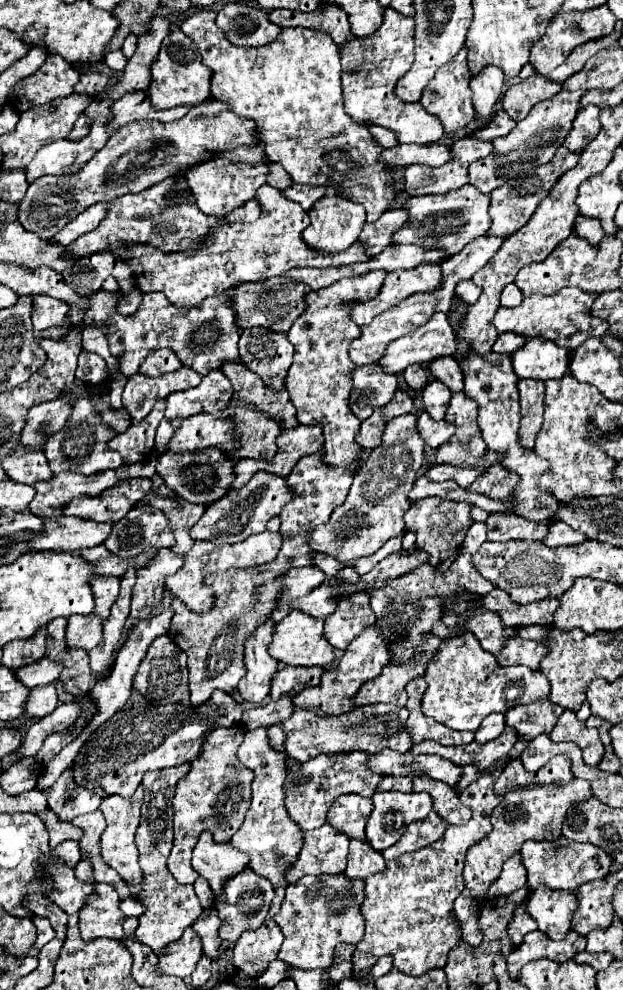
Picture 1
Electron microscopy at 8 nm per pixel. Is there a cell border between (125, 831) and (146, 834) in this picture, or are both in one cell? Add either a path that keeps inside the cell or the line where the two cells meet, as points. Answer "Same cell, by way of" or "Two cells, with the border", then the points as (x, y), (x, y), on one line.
Two cells, with the border (138, 900), (143, 883), (145, 882), (143, 870), (139, 865), (138, 849), (134, 842), (140, 823), (141, 807), (144, 799), (144, 789), (141, 784)

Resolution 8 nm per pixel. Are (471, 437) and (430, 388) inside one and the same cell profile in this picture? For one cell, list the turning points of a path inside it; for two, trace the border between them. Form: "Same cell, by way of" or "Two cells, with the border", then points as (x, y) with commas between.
Two cells, with the border (445, 418), (446, 410), (448, 409), (452, 392)

